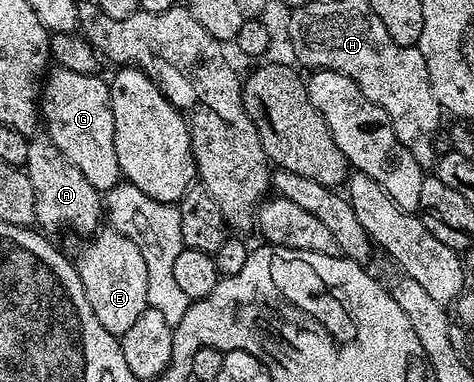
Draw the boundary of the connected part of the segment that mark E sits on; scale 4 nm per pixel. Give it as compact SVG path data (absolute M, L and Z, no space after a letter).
M112 230L98 231L86 244L89 245L82 250L81 257L76 257L75 267L83 282L87 302L91 302L95 318L99 318L99 326L119 338L131 330L139 314L149 307L147 262L143 262L143 254L139 254L139 246L135 246L131 238Z

